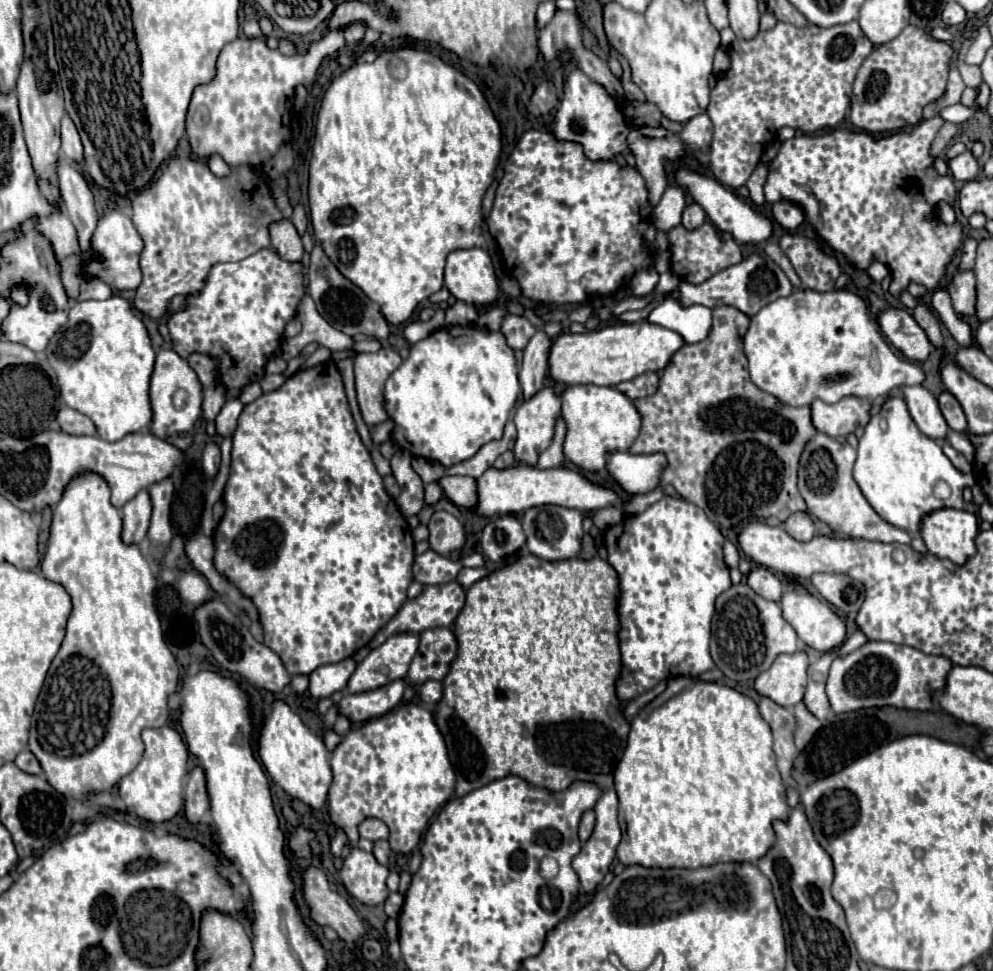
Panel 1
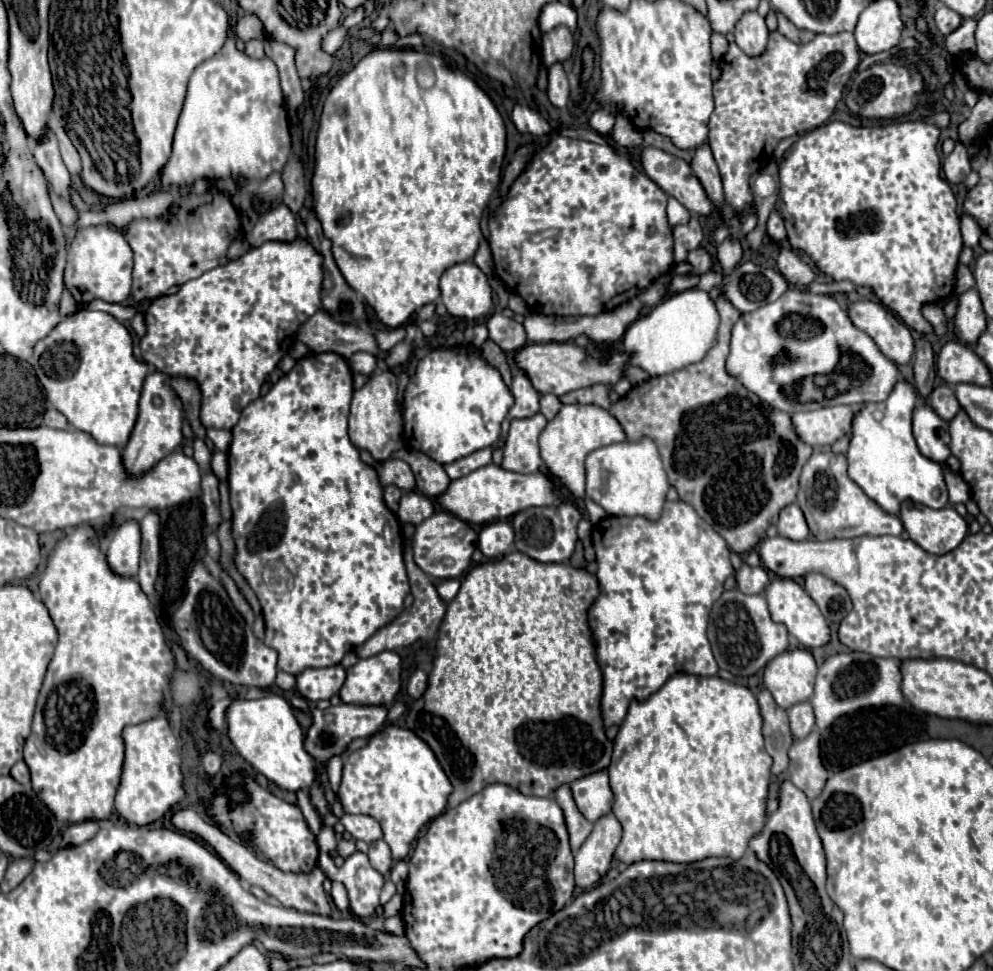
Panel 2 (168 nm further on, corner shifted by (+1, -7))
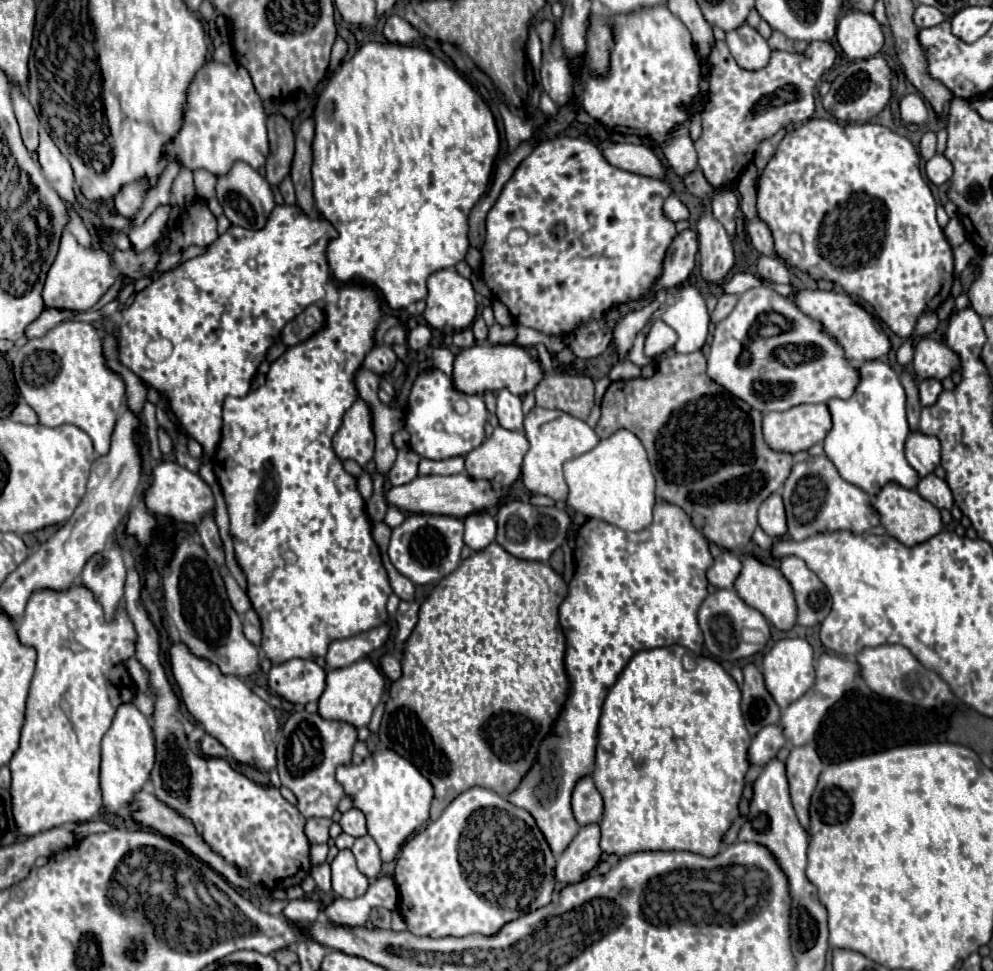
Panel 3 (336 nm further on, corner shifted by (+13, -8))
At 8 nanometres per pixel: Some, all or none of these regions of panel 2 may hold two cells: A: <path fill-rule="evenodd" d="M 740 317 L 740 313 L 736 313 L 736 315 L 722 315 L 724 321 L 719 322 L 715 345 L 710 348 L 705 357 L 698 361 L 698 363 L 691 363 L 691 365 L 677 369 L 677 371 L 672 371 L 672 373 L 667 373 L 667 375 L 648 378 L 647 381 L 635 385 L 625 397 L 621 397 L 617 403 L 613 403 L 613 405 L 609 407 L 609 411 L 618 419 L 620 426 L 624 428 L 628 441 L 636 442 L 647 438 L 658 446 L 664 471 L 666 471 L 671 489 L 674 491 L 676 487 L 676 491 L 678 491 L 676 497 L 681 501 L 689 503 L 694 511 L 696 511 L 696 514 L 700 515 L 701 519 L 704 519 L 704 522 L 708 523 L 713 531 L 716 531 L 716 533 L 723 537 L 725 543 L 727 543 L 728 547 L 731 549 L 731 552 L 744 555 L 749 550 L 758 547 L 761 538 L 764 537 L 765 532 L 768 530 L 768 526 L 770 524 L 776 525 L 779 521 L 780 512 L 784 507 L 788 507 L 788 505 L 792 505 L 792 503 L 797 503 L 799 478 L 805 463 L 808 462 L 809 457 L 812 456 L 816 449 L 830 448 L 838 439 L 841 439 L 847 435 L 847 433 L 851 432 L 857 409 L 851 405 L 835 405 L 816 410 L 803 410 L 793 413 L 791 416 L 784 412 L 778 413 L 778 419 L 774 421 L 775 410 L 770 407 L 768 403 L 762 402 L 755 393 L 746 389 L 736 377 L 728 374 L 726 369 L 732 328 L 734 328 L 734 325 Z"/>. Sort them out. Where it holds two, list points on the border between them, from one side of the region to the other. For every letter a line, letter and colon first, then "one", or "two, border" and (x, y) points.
A: two, border (791, 416), (795, 432), (815, 449)

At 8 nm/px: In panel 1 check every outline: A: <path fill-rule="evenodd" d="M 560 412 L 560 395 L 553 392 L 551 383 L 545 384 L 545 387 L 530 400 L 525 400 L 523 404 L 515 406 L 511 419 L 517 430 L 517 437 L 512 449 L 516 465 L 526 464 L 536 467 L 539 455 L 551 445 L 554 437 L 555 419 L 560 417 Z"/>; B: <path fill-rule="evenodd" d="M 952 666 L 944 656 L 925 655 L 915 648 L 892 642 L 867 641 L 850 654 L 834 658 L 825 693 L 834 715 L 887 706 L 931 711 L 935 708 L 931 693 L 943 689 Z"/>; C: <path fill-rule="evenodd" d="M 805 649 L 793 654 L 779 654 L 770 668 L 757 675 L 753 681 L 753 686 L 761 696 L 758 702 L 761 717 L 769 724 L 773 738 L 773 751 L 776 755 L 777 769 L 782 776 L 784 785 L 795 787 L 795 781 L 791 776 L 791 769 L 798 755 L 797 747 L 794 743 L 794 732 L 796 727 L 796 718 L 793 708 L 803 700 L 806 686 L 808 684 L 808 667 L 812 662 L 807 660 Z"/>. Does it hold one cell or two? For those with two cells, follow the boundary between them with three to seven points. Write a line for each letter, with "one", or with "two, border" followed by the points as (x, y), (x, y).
A: one
B: one
C: two, border (761, 697), (770, 697), (780, 705), (792, 709)

